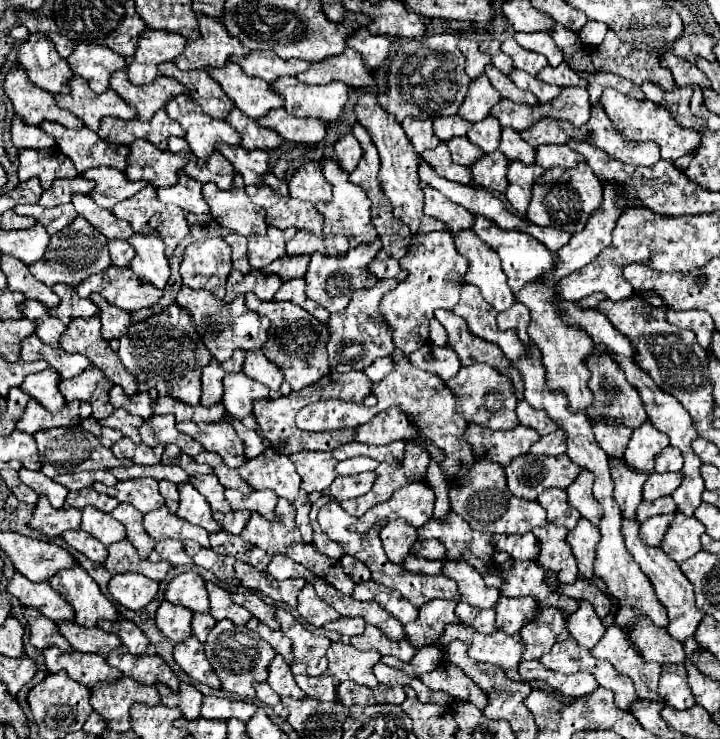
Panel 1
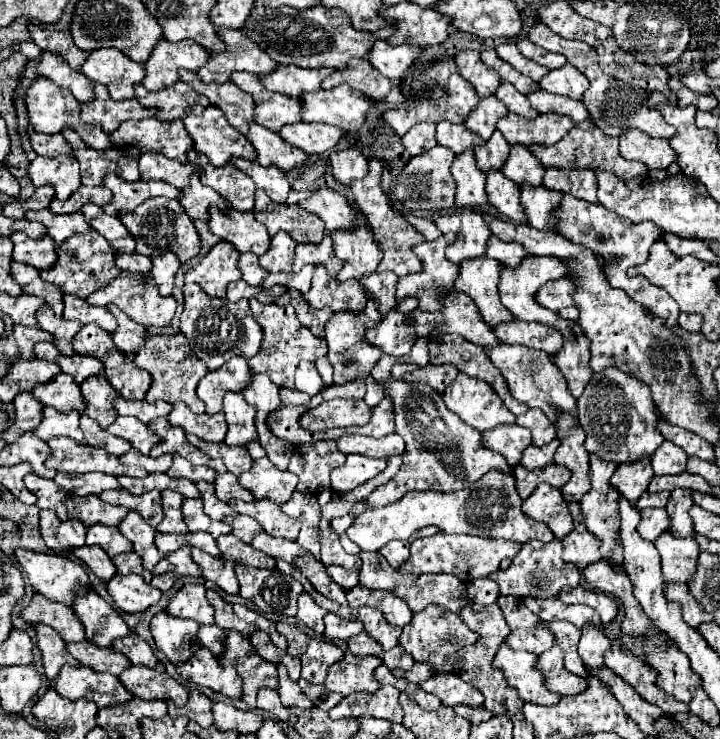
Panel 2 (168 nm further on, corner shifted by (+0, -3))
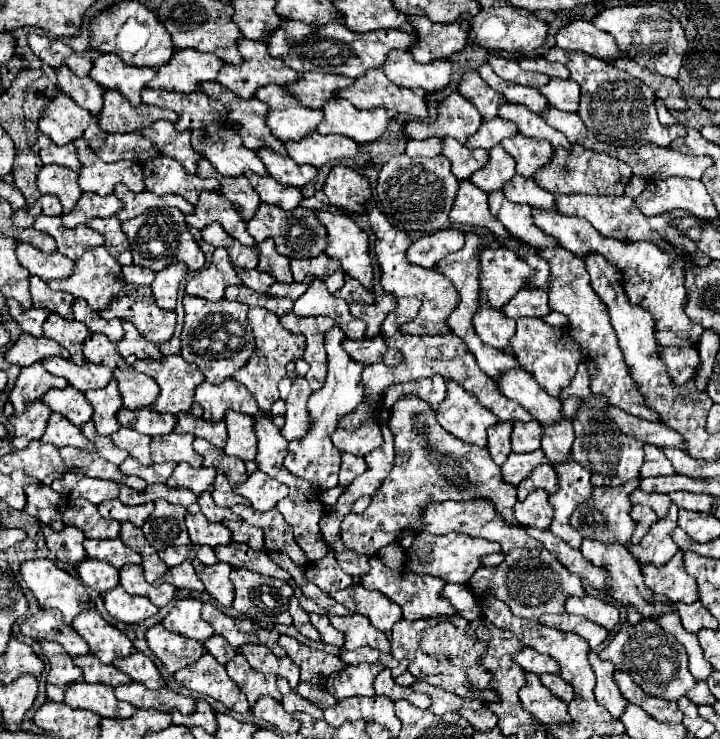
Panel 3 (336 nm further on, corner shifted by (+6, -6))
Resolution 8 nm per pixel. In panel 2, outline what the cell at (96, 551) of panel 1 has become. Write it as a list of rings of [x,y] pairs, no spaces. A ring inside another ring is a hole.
[[[83,545],[83,547],[75,547],[73,555],[77,559],[81,559],[99,579],[109,581],[115,575],[115,565],[111,563],[109,555],[99,547],[99,545]]]

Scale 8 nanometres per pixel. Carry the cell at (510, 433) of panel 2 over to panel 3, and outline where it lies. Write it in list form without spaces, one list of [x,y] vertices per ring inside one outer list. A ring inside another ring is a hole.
[[[497,422],[487,430],[487,438],[489,438],[487,450],[491,452],[493,462],[499,466],[501,462],[505,462],[505,458],[511,452],[511,446],[509,446],[511,430],[513,430],[513,422]]]

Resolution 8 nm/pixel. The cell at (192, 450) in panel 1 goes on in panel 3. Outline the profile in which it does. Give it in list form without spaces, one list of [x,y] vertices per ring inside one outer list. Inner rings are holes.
[[[167,434],[155,436],[151,440],[151,458],[155,464],[163,462],[187,462],[193,468],[199,468],[203,458],[193,450],[193,434]]]

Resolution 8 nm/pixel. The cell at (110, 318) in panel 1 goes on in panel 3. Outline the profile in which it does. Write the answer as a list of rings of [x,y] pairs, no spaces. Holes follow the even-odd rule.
[[[123,320],[123,328],[125,328],[125,338],[117,344],[117,350],[123,358],[135,356],[135,358],[163,358],[163,354],[159,352],[159,348],[151,342],[147,342],[137,328],[131,322]]]

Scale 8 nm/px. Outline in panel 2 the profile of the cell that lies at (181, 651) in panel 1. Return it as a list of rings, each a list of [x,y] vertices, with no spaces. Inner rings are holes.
[[[199,647],[185,663],[177,663],[177,673],[195,685],[209,687],[217,693],[223,693],[227,697],[241,697],[241,683],[239,677],[235,675],[233,667],[223,669],[217,663],[217,657],[207,651],[205,647]]]

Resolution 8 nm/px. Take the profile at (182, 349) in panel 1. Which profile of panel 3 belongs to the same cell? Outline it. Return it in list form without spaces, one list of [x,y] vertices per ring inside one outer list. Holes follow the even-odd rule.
[[[173,354],[165,356],[165,360],[137,360],[133,362],[133,368],[151,376],[161,388],[159,398],[151,406],[153,412],[191,412],[197,417],[203,415],[203,409],[193,400],[197,384],[203,382],[203,374],[197,370],[197,366]]]

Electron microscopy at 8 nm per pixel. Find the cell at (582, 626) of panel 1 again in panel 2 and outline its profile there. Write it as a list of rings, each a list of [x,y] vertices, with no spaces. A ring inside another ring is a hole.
[[[587,625],[581,629],[581,641],[579,641],[579,655],[587,667],[603,667],[603,651],[611,647],[611,641],[605,637],[605,631]]]

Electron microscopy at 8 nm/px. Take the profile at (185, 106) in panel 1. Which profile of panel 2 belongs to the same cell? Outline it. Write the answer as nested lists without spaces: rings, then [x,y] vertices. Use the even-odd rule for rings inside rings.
[[[209,105],[201,115],[187,113],[181,117],[181,121],[191,135],[195,149],[207,155],[213,167],[221,167],[231,159],[231,155],[255,161],[255,149],[247,137],[231,127],[217,107]]]

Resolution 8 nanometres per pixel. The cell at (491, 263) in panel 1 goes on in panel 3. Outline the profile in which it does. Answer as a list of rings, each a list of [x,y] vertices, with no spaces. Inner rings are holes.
[[[481,298],[481,310],[475,314],[473,324],[475,324],[475,330],[477,330],[479,338],[485,344],[489,344],[493,348],[499,348],[505,354],[513,356],[513,348],[511,348],[509,342],[511,342],[513,332],[515,332],[515,320],[505,318],[499,310],[491,308],[485,302],[485,298]]]

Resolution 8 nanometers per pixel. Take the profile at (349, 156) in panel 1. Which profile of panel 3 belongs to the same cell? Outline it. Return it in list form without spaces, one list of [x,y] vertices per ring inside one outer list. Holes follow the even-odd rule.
[[[335,166],[329,172],[323,192],[329,204],[339,206],[341,210],[351,214],[365,214],[367,208],[363,208],[363,204],[373,196],[367,178],[347,166]]]

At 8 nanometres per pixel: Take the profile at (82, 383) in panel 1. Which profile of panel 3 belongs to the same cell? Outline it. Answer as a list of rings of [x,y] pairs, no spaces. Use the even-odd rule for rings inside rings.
[[[111,380],[109,386],[105,386],[101,390],[89,390],[89,394],[85,394],[85,398],[93,406],[93,422],[95,422],[97,432],[103,436],[115,434],[115,430],[121,428],[121,424],[117,420],[117,412],[123,408],[123,400],[121,400],[117,382]]]

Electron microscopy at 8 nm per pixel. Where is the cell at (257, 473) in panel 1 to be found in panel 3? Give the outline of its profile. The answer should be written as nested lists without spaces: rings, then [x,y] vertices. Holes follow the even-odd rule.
[[[255,470],[243,486],[235,488],[235,492],[239,496],[245,496],[247,500],[251,500],[251,506],[255,510],[265,512],[269,508],[275,508],[277,502],[287,496],[289,488],[285,484],[265,476],[261,470]]]

